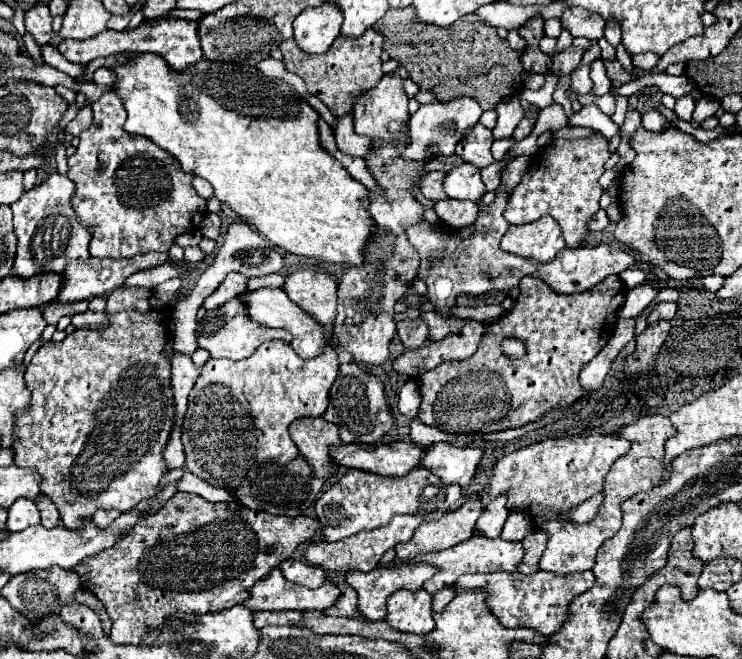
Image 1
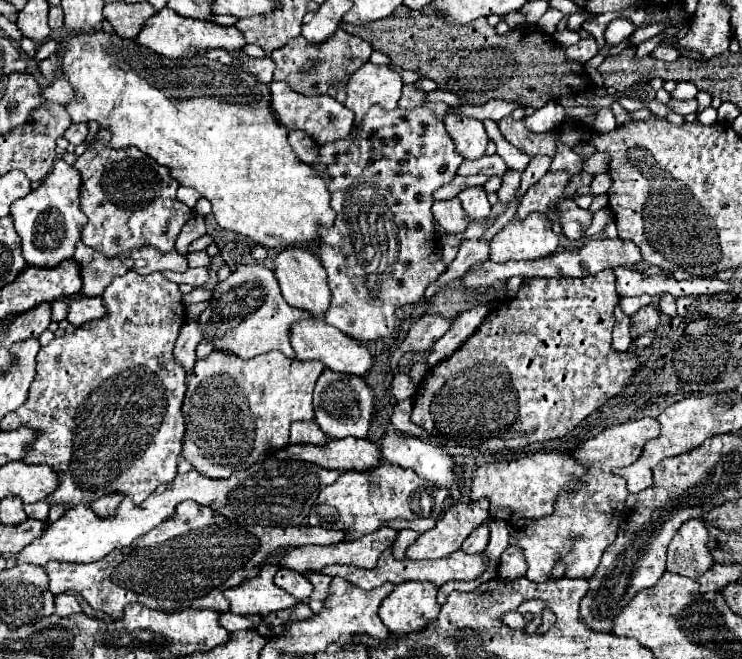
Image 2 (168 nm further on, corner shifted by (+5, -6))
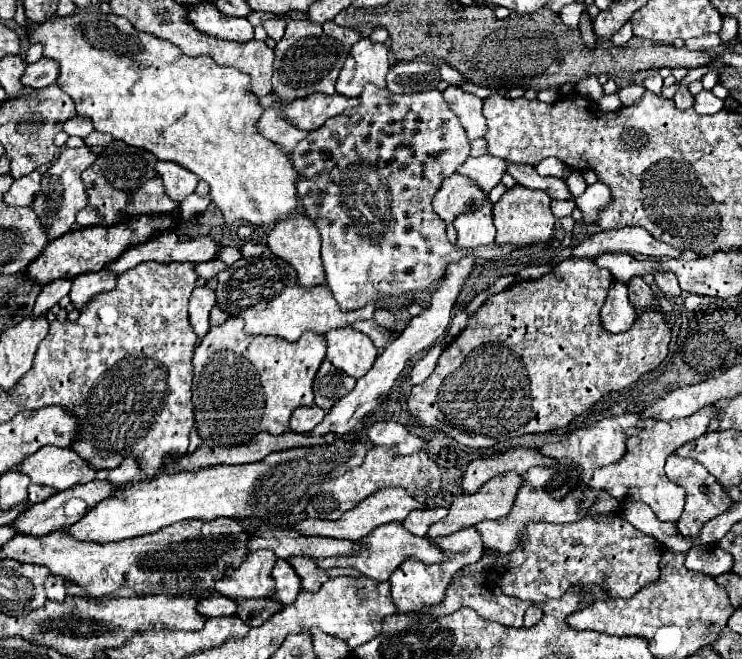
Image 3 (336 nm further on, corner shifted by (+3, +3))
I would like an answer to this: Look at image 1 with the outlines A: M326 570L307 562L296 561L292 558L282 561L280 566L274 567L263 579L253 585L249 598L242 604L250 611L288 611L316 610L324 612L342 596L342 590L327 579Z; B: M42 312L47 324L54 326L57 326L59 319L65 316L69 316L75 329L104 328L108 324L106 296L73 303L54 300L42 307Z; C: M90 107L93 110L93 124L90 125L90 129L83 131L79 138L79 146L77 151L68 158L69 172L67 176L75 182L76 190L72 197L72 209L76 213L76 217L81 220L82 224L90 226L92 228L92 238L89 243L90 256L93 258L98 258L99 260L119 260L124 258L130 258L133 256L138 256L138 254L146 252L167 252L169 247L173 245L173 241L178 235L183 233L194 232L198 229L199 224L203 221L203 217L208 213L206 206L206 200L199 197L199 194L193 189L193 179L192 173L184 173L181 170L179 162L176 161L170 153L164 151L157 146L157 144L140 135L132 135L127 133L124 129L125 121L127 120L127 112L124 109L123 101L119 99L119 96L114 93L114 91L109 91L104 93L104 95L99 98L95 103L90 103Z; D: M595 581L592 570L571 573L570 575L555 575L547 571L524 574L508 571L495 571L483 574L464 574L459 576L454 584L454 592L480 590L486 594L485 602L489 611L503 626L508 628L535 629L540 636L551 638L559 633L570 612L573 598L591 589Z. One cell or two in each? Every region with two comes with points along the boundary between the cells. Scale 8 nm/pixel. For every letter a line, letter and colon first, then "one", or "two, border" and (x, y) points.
A: two, border (280, 566), (281, 573), (288, 580), (308, 588), (315, 588), (327, 579)
B: two, border (88, 300), (88, 305), (85, 309), (69, 317)
C: one
D: one

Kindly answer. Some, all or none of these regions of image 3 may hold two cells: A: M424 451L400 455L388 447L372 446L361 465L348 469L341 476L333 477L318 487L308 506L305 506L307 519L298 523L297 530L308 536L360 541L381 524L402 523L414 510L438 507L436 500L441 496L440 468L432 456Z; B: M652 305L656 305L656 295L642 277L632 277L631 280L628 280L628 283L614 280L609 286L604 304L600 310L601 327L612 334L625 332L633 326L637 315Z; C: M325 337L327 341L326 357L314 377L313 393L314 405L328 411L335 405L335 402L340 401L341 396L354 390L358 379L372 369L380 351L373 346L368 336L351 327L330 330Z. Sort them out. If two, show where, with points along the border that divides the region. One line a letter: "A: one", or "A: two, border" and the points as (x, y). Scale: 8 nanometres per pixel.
A: two, border (429, 506), (399, 486), (386, 486), (377, 489), (336, 519), (307, 518)
B: two, border (626, 283), (629, 302), (637, 314)
C: two, border (325, 359), (341, 369), (356, 381)

